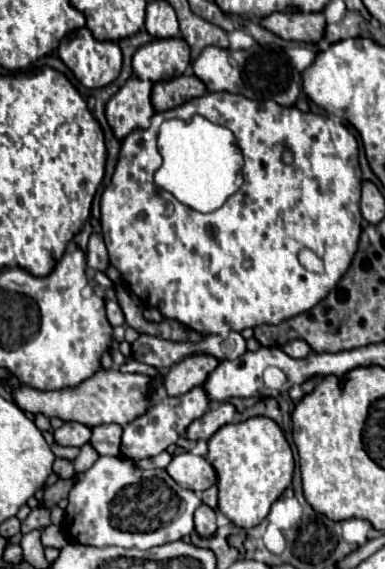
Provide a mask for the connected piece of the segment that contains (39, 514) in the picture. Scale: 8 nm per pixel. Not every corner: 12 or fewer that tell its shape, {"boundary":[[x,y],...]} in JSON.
{"boundary":[[35,507],[25,521],[21,533],[47,527],[49,509]]}

